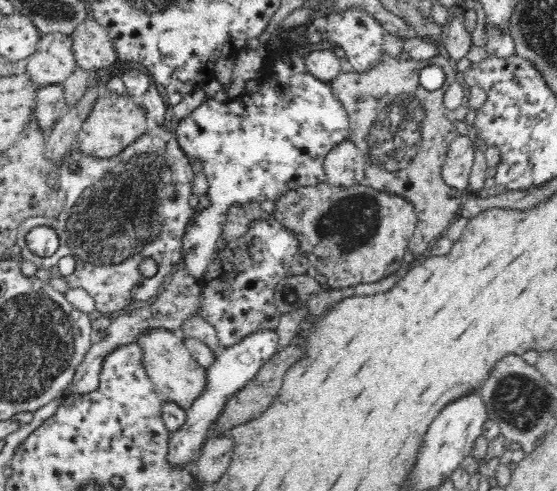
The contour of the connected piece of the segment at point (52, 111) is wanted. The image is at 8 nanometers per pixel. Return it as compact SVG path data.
M62 83L38 87L33 114L45 134L54 127L66 107L66 92Z

